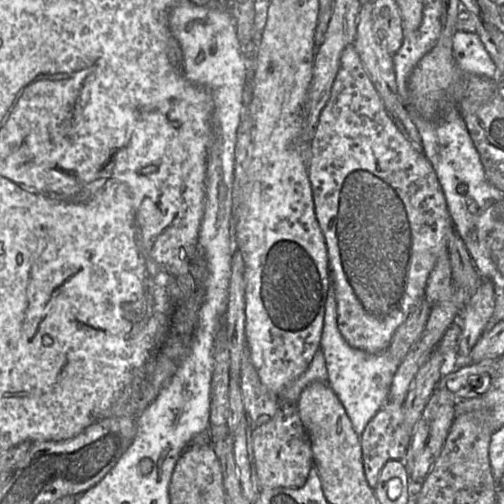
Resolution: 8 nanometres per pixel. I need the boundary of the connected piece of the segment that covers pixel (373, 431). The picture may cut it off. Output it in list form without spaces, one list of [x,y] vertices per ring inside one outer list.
[[[386,401],[359,437],[364,474],[369,486],[375,489],[383,466],[390,460],[403,461],[411,441],[412,434],[407,431],[404,425],[402,405]]]

